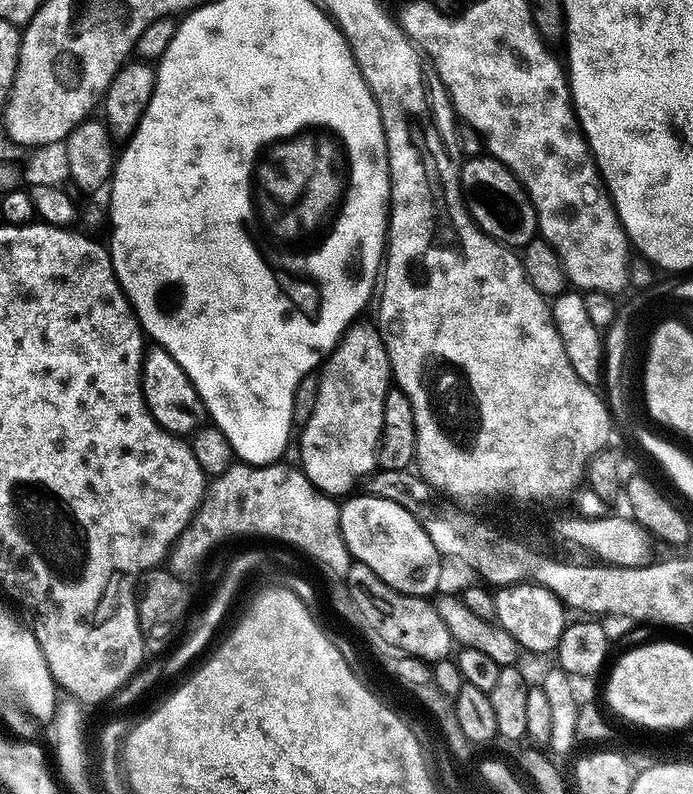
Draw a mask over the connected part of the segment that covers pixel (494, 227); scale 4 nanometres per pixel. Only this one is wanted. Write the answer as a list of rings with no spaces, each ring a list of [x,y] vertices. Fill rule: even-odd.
[[[470,156],[461,163],[460,191],[464,193],[464,205],[473,222],[498,243],[520,250],[531,240],[537,239],[536,207],[533,206],[528,191],[520,185],[520,179],[493,156]]]

